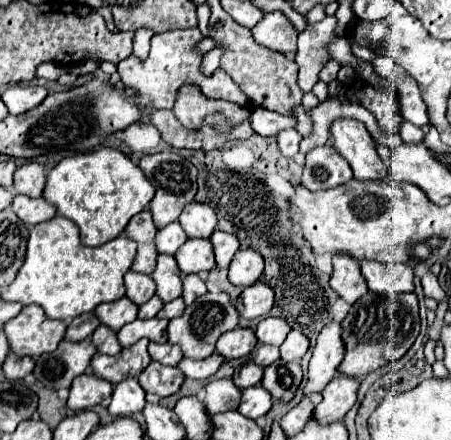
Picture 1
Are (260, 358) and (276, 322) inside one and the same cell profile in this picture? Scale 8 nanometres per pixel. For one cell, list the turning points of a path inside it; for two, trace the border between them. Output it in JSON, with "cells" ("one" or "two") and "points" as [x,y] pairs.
{"cells":"two","points":[[258,343],[280,346]]}

